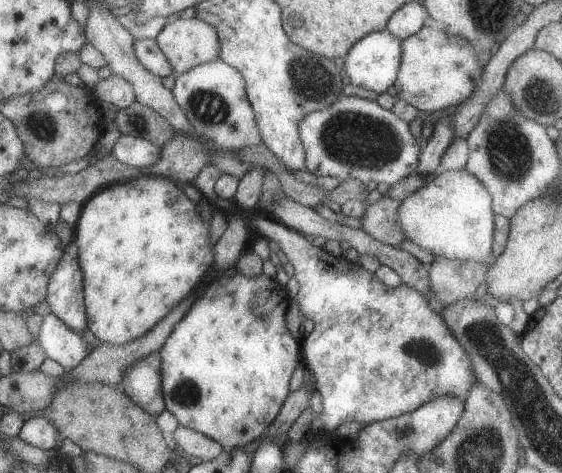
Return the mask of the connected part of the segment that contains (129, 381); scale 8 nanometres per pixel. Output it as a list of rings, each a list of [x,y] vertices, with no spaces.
[[[151,352],[127,368],[122,380],[124,392],[153,417],[166,409],[161,394],[160,362],[160,352]]]

